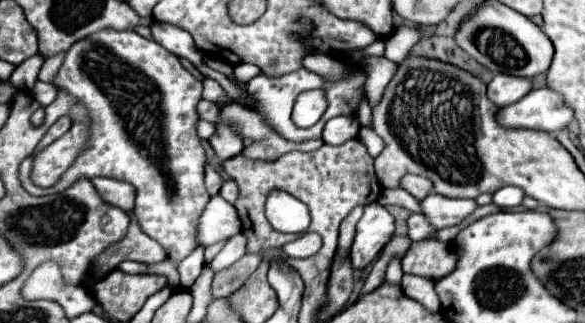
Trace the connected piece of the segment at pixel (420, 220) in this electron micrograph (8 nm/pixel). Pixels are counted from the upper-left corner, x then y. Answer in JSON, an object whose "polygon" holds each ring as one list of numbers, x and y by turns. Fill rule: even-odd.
{"polygon":[[413,213,409,217,409,239,419,241,419,239,425,239,431,235,435,235,435,229,425,221,425,217,421,213]]}

